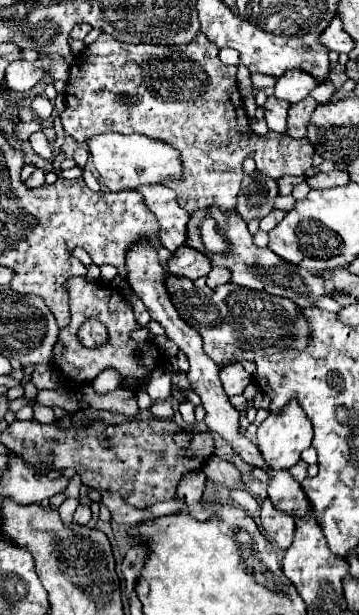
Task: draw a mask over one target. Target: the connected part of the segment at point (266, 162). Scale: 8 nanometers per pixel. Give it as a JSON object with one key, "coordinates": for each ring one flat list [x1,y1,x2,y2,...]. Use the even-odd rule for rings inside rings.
{"coordinates":[[103,33,95,43,87,45,75,55,69,67,69,79,65,89,65,111,59,115,63,129,77,143,85,143,97,133,141,133,153,139,165,139,171,147,189,149,189,213,197,209,219,207,223,211,235,211,237,195,243,181,241,163,245,157,255,159,257,171,271,179,285,175,303,175,311,167,313,145,305,139,293,139,287,133,257,135,249,127,249,117,243,109,241,93,237,87,237,67,223,65,217,57,219,47,209,45,149,45,149,43,121,43,113,35]]}

